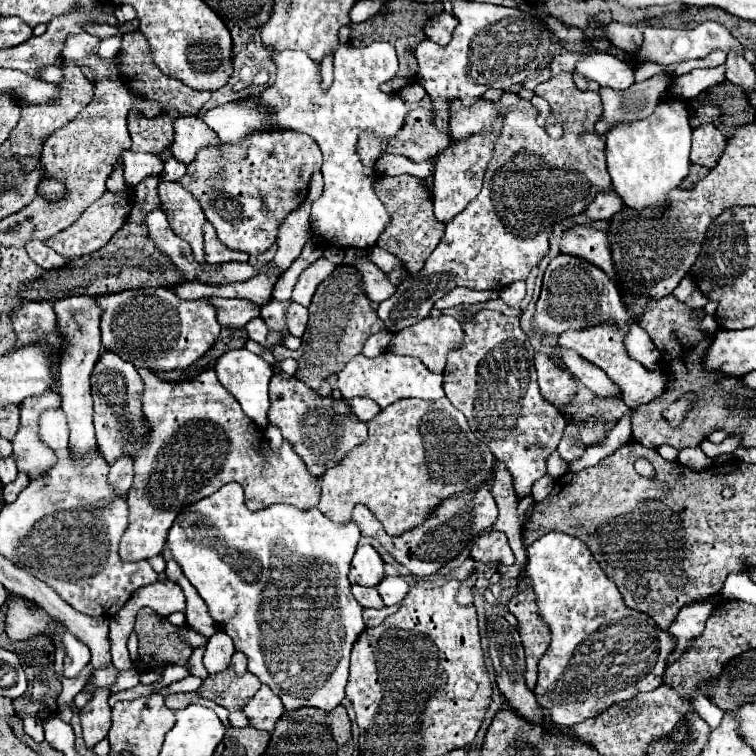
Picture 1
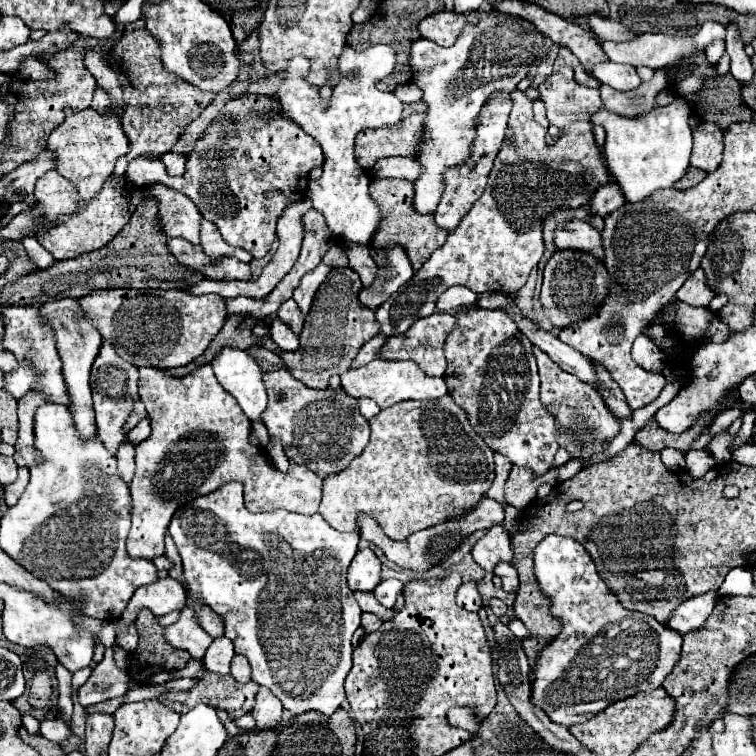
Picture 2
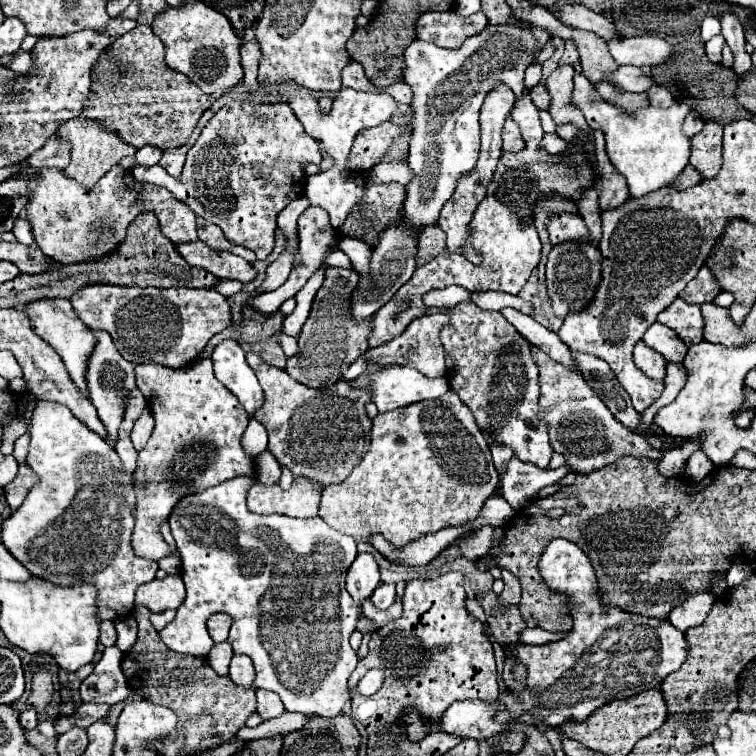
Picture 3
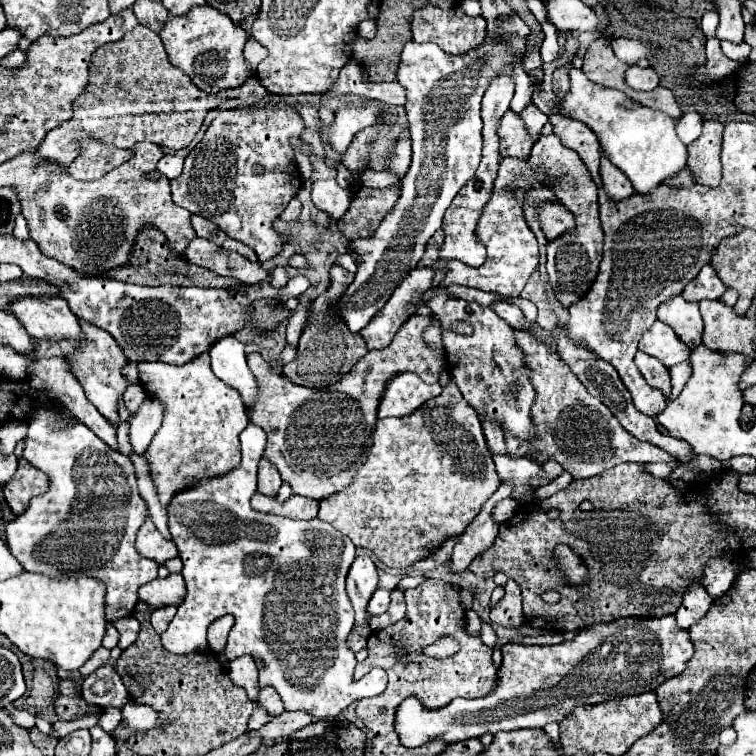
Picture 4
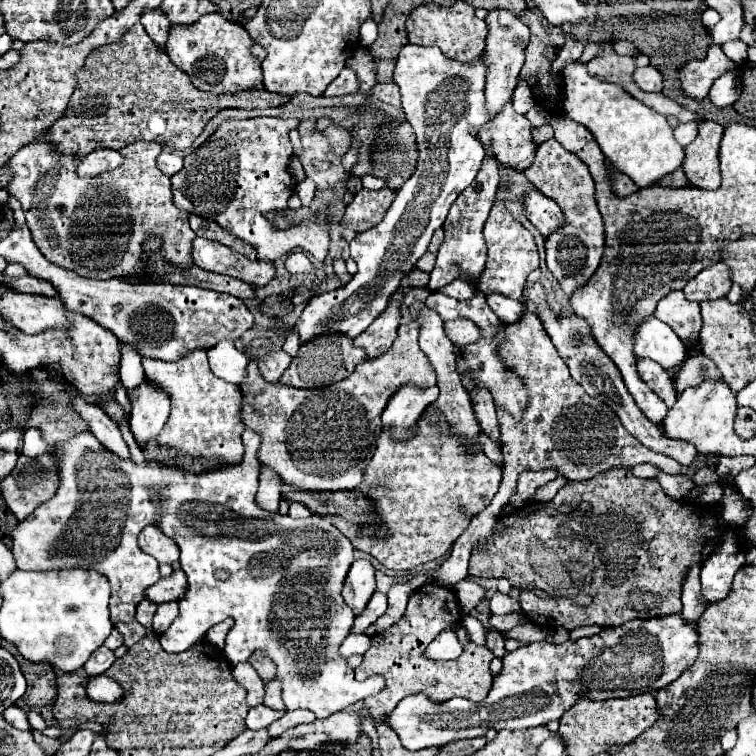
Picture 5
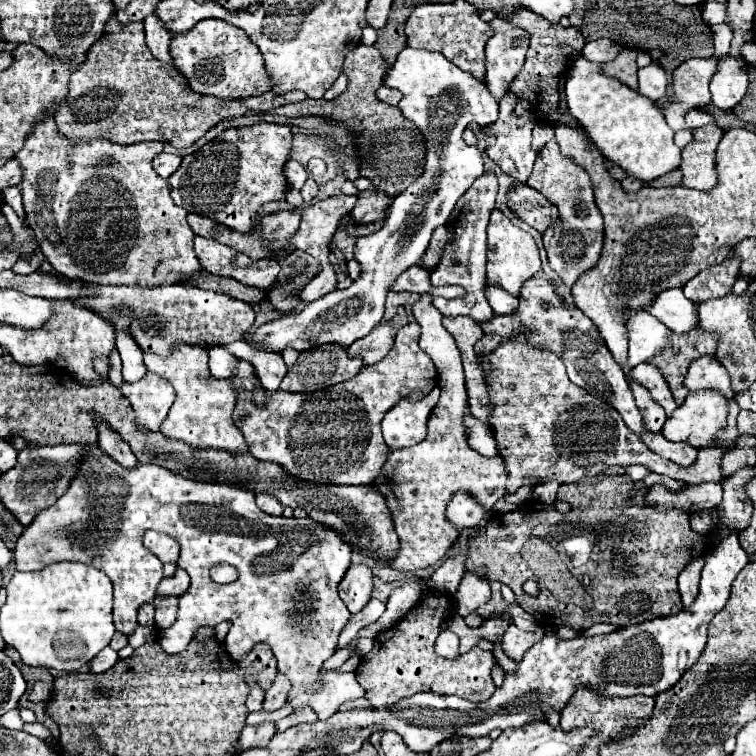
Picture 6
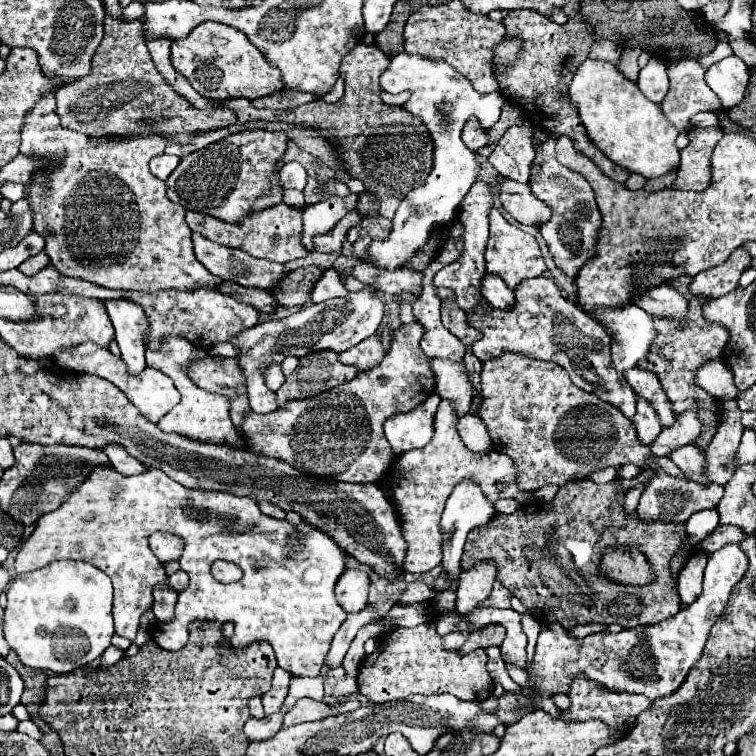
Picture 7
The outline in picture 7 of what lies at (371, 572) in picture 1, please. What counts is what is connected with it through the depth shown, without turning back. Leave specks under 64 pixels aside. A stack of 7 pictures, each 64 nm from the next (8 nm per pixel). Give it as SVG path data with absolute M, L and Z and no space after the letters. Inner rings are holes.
M344 570L336 582L336 600L344 612L360 612L366 608L370 580L362 570Z

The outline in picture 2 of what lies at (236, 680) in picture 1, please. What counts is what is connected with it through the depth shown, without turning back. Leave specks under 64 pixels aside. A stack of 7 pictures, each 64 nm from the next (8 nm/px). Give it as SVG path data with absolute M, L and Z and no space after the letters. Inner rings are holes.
M204 672L204 676L198 678L198 682L196 682L196 686L192 690L188 690L188 692L164 692L164 694L156 696L156 700L166 704L168 708L174 708L178 714L186 714L198 704L208 704L208 706L214 706L214 708L220 708L220 710L228 712L230 720L236 720L236 718L248 714L254 708L256 692L258 692L256 682L248 682L248 686L244 686L244 684L236 682L230 674L220 676L220 674L214 674L214 672Z

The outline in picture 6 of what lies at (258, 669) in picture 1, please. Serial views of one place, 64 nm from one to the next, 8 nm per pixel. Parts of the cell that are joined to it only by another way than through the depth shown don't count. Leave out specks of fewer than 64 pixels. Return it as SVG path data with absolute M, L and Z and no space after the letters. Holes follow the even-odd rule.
M96 444L86 446L86 450L88 454L78 468L78 476L72 480L70 490L52 508L42 510L18 538L18 544L14 548L16 570L42 570L44 566L54 562L92 564L112 580L114 626L124 636L130 636L136 630L138 608L142 604L152 602L152 590L164 578L162 562L142 544L144 532L160 530L164 534L170 534L172 538L180 536L176 538L180 544L180 568L188 572L190 588L180 596L176 622L170 628L156 630L156 640L166 652L178 654L187 648L192 640L192 628L216 626L224 620L230 620L232 626L224 642L230 656L234 660L242 660L256 642L268 644L278 660L278 670L286 674L292 682L288 698L292 706L312 706L318 718L330 718L346 704L364 696L362 686L358 684L352 672L338 674L334 670L322 676L324 686L320 692L306 690L318 678L322 660L325 661L334 654L336 640L338 640L336 650L346 648L356 638L360 628L376 622L386 610L386 606L380 600L372 598L358 614L352 614L350 618L348 608L338 598L338 584L350 566L352 548L334 530L316 524L310 518L284 518L284 516L276 518L262 510L258 512L254 494L246 492L244 488L240 490L234 484L206 484L206 482L182 480L180 476L174 476L166 472L166 468L160 468L156 464L140 464L132 472L126 472L126 468L114 464L114 460L110 460ZM218 562L232 564L240 572L240 578L232 584L216 584L214 580L210 580L210 568L212 564Z

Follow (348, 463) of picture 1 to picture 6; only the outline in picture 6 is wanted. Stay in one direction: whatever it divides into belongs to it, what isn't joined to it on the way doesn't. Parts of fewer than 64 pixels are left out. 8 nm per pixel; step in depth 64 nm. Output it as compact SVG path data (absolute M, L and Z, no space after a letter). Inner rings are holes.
M422 294L422 298L412 306L412 314L422 326L420 348L434 362L441 395L440 402L430 414L428 438L424 440L424 444L418 444L414 448L390 450L382 474L374 482L374 486L384 494L388 502L388 508L394 518L394 528L400 536L400 550L392 560L388 560L390 568L400 572L428 568L444 558L446 548L458 536L458 532L454 532L454 528L446 524L444 516L446 504L450 496L454 496L454 492L466 490L476 500L480 500L482 506L492 508L506 494L508 478L506 464L502 458L486 458L466 444L462 420L468 414L468 396L464 386L460 350L456 346L456 340L452 340L450 332L442 326L442 314L432 304L432 294Z

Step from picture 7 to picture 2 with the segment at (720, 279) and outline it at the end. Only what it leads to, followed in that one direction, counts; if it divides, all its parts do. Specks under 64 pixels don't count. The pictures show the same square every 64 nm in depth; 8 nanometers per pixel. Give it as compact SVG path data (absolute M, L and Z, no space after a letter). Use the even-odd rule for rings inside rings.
M696 270L686 282L684 286L676 292L676 298L686 302L686 304L692 304L692 306L708 306L710 300L714 298L714 290L706 284L706 274L702 270Z

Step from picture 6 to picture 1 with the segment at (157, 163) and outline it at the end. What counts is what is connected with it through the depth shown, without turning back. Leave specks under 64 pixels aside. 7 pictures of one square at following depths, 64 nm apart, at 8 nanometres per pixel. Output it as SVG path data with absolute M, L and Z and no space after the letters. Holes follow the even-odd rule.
M168 156L164 160L164 172L162 172L160 178L174 182L174 180L180 180L184 174L186 174L186 164L182 164L180 160L176 160L174 156Z

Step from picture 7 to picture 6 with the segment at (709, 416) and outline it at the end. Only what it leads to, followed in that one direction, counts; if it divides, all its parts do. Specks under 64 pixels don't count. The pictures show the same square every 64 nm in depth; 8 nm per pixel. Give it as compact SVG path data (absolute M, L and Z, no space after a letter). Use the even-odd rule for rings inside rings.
M696 326L684 334L672 332L670 338L672 338L672 348L658 352L648 362L654 364L662 372L676 404L680 406L690 392L684 386L684 378L688 374L690 364L698 360L700 356L714 356L718 348L718 334L706 332L700 326Z

